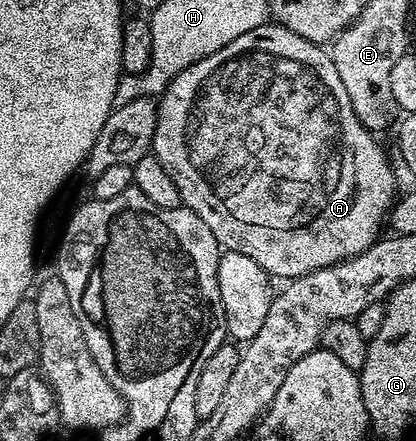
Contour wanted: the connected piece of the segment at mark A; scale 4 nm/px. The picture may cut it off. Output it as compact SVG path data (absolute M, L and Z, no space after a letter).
M274 23L261 24L253 31L245 31L245 35L237 35L237 39L233 39L233 43L221 47L221 51L213 51L213 55L201 59L193 67L185 67L185 71L181 71L181 75L174 77L167 85L165 92L158 98L157 108L159 114L155 124L155 134L151 140L151 153L159 160L161 167L165 167L165 171L169 171L173 183L177 183L177 191L181 195L183 205L193 210L201 219L201 223L205 223L205 227L209 227L209 231L213 231L213 235L224 250L232 249L233 251L241 251L241 255L249 255L249 259L254 259L256 263L261 263L261 267L268 275L276 275L275 273L298 275L300 273L312 273L321 267L339 265L343 261L348 261L351 257L361 255L361 251L365 251L370 245L375 244L380 236L379 224L382 221L384 224L385 218L388 216L389 210L397 197L397 192L395 193L395 173L391 170L391 165L387 162L387 157L383 154L382 147L375 142L378 140L373 136L371 130L366 129L361 121L357 119L357 115L353 111L353 103L349 103L349 95L346 93L344 85L341 84L341 75L337 75L337 67L332 63L331 54L324 46L314 45L309 39L301 39L301 35L289 31L283 25Z

